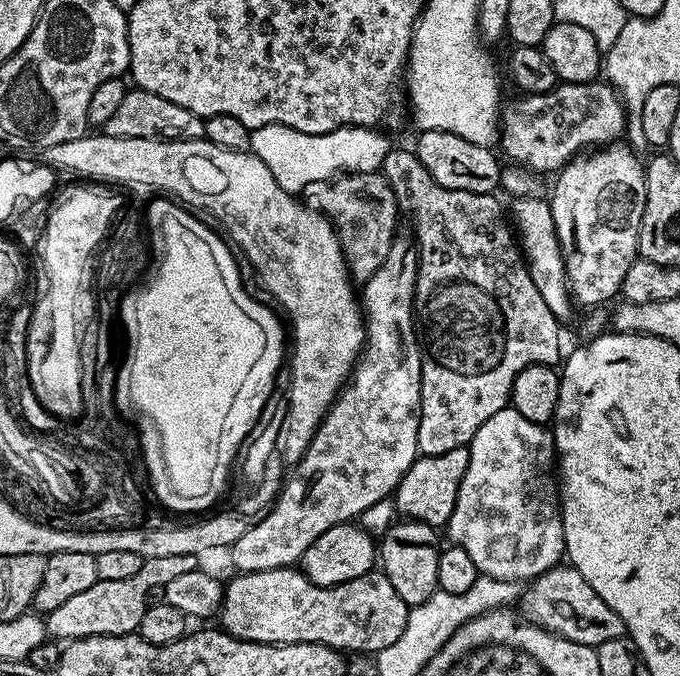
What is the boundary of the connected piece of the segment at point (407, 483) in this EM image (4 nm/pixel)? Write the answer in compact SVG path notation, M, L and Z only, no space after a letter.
M467 447L446 450L446 454L417 455L416 461L412 463L410 470L406 470L394 493L397 513L409 520L428 524L431 528L443 529L450 514L454 514L454 502L458 502L458 486L462 486L462 478L469 462Z

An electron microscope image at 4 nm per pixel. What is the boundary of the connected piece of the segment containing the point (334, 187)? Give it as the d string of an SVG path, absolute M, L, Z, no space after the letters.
M341 175L331 182L324 182L315 189L319 211L330 221L346 257L347 267L357 281L369 280L378 270L394 239L398 205L392 187L383 175L348 176Z

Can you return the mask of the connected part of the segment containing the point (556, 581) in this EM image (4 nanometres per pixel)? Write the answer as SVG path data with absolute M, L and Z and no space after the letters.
M557 566L543 572L527 585L524 597L518 605L523 619L530 624L537 624L547 632L555 632L557 636L573 640L579 644L598 646L602 642L610 642L614 638L624 636L626 629L622 618L614 614L598 594L594 594L594 586L578 574L571 566Z

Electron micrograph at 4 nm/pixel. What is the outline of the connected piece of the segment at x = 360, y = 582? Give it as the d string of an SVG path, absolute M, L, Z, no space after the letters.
M296 566L262 570L261 572L242 572L233 575L233 577L232 581L227 581L224 590L224 601L220 604L220 611L218 613L219 627L223 631L229 632L234 638L245 640L246 642L258 642L259 644L321 644L322 646L330 646L337 649L344 654L349 654L348 652L369 652L369 654L375 654L386 646L390 646L390 642L398 642L398 638L406 626L410 605L402 602L402 598L398 598L398 590L394 590L394 586L390 586L390 578L386 578L383 571L380 570L367 572L362 574L362 578L354 578L350 582L339 584L333 588L323 588L314 582L310 582L310 578L306 578L304 573Z

